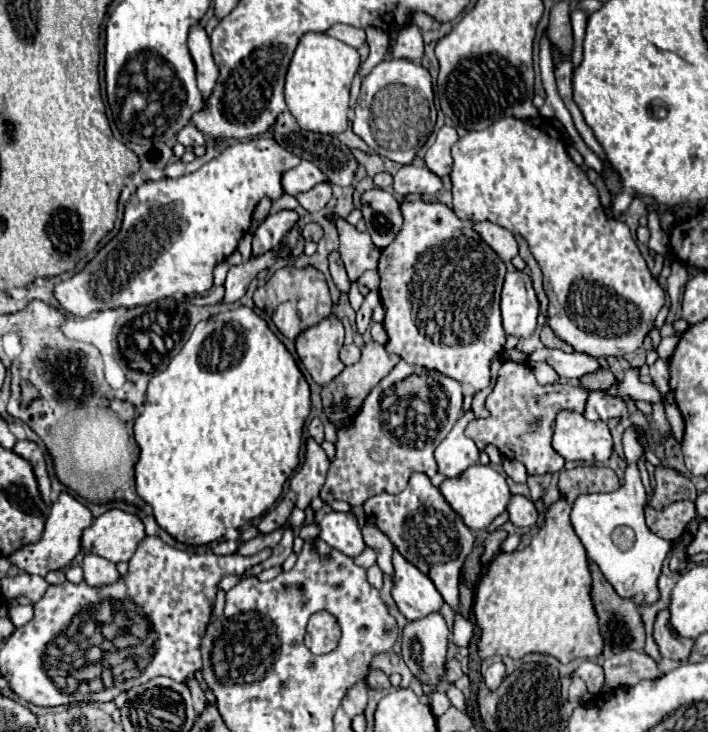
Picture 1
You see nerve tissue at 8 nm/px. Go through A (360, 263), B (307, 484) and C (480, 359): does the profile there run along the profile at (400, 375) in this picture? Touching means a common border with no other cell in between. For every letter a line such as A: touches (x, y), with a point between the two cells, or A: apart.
A: apart
B: touches (325, 478)
C: touches (433, 370)

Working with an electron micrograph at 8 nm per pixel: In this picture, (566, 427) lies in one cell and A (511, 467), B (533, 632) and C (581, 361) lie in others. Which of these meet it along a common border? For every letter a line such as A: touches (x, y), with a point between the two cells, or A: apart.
A: apart
B: touches (586, 463)
C: apart

